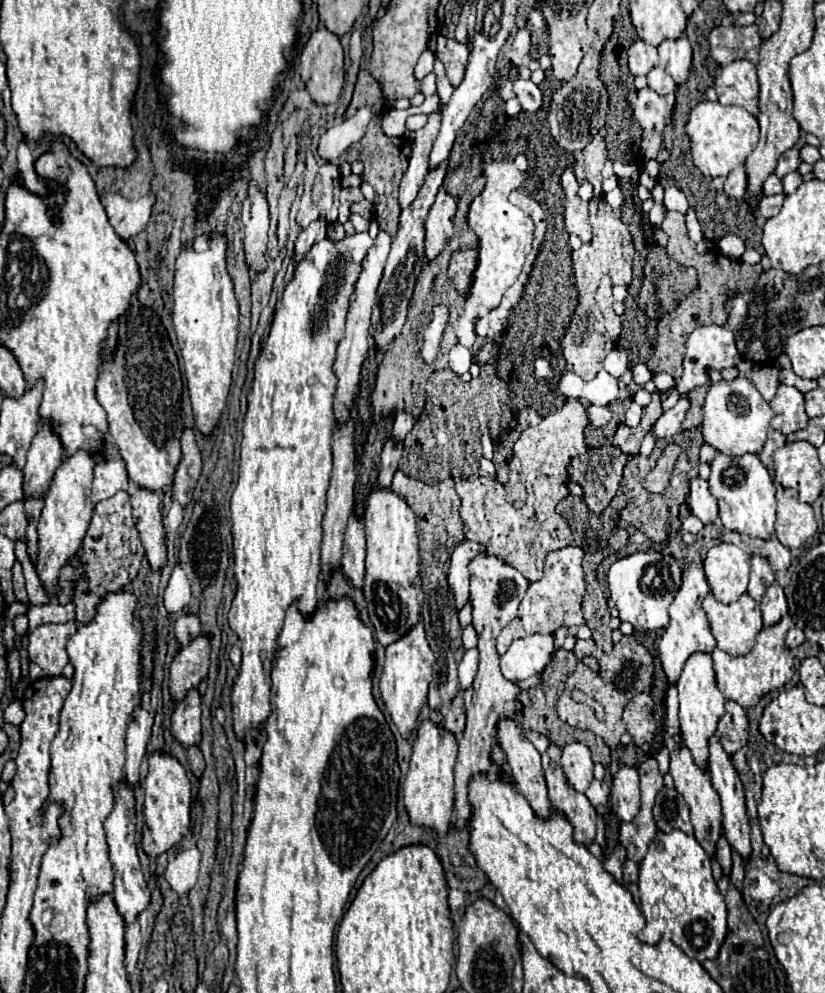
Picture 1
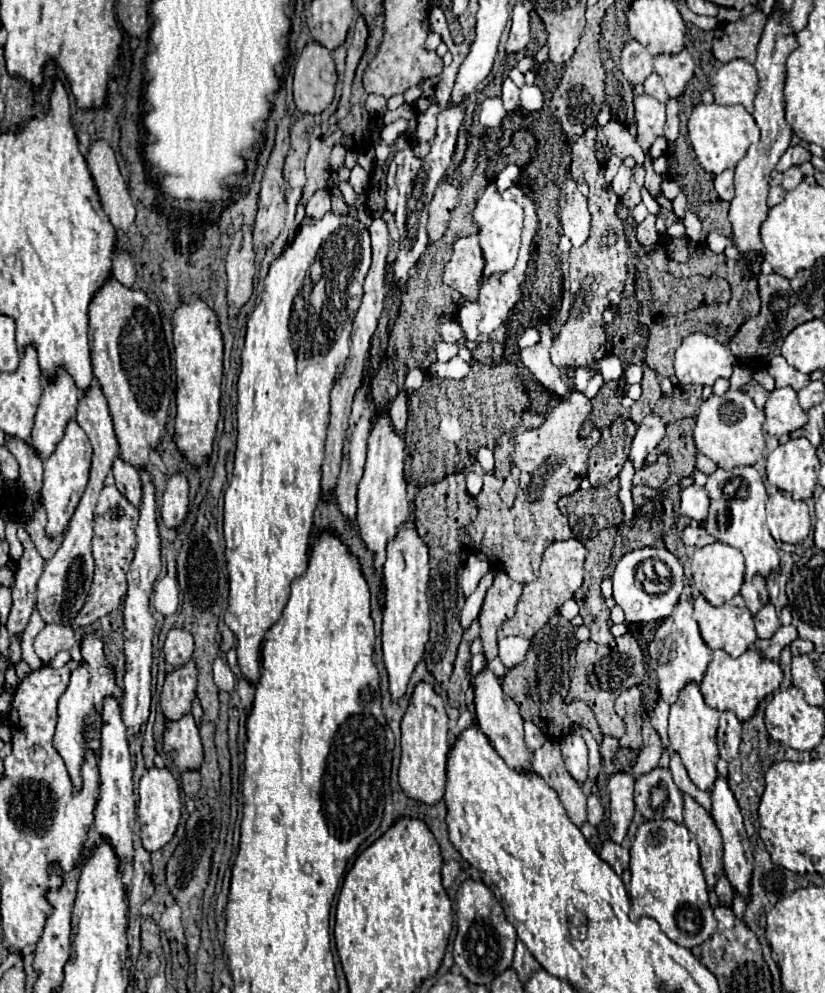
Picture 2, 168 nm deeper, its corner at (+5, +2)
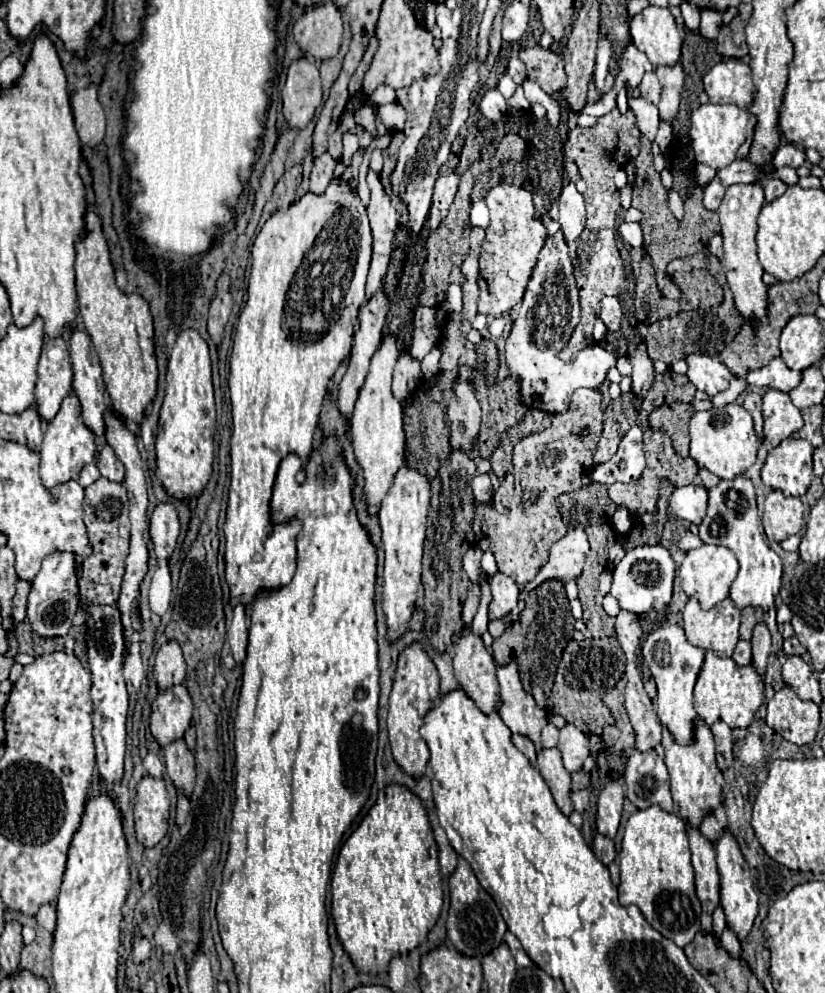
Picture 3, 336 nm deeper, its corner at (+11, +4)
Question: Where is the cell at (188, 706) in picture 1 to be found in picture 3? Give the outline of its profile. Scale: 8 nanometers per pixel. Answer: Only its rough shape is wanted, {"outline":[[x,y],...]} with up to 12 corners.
{"outline":[[184,740],[162,748],[174,786],[192,794],[194,754]]}

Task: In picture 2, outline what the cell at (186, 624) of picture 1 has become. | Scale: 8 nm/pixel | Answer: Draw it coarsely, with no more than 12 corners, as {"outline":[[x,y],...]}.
{"outline":[[172,628],[164,642],[170,668],[186,664],[194,652],[192,634]]}

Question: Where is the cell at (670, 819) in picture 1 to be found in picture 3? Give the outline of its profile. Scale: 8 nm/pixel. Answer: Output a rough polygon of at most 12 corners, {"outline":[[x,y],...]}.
{"outline":[[634,750],[624,770],[636,808],[672,812],[664,760]]}

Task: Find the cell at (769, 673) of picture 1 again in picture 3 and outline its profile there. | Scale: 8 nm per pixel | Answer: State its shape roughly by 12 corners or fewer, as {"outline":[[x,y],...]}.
{"outline":[[706,652],[694,686],[698,716],[748,728],[764,700],[754,666]]}

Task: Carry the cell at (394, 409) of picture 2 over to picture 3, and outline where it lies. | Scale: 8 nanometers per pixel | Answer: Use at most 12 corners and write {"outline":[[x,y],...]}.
{"outline":[[410,350],[398,356],[392,382],[394,396],[408,400],[410,384],[420,380],[420,360]]}

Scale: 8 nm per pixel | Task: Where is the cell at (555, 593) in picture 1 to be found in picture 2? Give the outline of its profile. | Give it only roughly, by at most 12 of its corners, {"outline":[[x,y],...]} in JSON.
{"outline":[[576,538],[544,550],[538,580],[498,628],[532,638],[582,586]]}

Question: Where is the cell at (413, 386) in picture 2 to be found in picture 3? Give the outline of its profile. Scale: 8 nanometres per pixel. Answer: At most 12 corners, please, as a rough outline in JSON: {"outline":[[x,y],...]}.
{"outline":[[438,308],[414,312],[412,356],[422,360],[438,344]]}

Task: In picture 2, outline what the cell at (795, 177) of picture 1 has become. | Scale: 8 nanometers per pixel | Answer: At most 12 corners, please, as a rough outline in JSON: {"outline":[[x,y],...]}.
{"outline":[[792,166],[784,172],[786,190],[794,188],[802,182],[804,174],[798,166]]}

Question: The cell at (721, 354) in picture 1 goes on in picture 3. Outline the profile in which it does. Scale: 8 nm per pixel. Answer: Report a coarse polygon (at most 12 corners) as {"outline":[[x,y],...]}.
{"outline":[[688,354],[690,382],[710,398],[732,374],[718,358]]}

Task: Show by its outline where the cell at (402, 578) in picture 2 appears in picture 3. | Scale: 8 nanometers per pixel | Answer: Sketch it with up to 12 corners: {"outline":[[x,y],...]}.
{"outline":[[396,472],[380,506],[388,638],[418,600],[430,478]]}

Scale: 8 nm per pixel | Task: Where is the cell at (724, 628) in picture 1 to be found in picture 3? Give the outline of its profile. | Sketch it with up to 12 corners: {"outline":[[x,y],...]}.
{"outline":[[690,598],[682,628],[690,644],[732,656],[740,610],[730,598],[702,610]]}

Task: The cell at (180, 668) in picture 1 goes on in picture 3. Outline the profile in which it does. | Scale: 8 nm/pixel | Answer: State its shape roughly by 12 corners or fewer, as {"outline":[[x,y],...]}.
{"outline":[[182,684],[152,702],[150,732],[162,748],[190,726]]}

